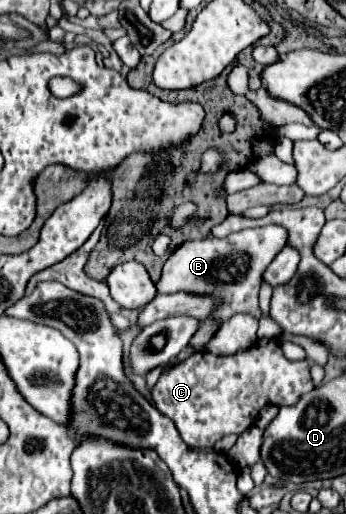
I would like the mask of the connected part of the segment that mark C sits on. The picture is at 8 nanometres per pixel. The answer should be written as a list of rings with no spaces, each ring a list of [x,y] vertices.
[[[259,338],[253,348],[233,356],[195,352],[189,360],[171,366],[155,384],[155,406],[175,422],[187,446],[213,448],[223,436],[251,428],[265,404],[291,406],[313,388],[307,360],[291,362],[283,356],[277,338]]]

